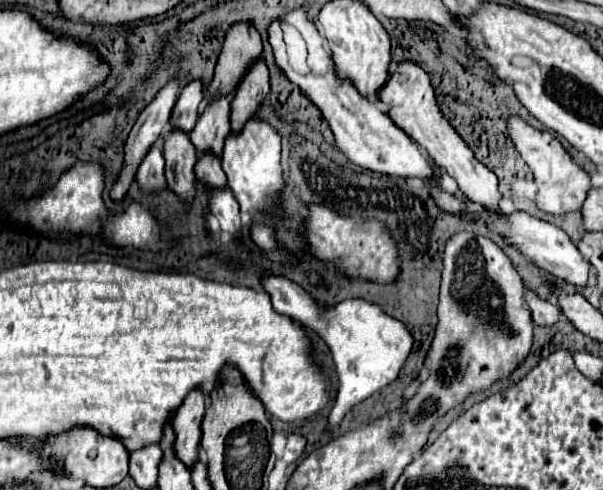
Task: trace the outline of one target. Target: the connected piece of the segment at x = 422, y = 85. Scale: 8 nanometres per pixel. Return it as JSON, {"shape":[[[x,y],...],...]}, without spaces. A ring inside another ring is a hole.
{"shape":[[[400,61],[396,71],[390,73],[388,81],[378,91],[378,99],[390,107],[388,109],[390,119],[402,131],[406,131],[420,147],[424,147],[436,165],[440,165],[450,177],[454,177],[458,181],[462,193],[472,203],[476,203],[480,207],[486,207],[490,213],[500,211],[502,193],[498,189],[496,175],[488,167],[484,167],[480,161],[476,161],[470,147],[452,129],[452,125],[444,119],[444,115],[440,115],[434,89],[432,89],[430,79],[428,79],[428,75],[422,67],[418,67],[412,61]]]}

